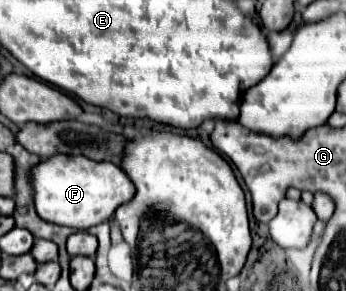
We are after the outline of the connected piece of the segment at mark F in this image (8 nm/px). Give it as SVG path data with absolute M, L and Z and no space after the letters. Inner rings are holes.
M53 155L43 159L31 173L35 187L35 207L41 219L87 231L99 223L107 223L115 209L135 195L135 185L127 173L109 161L91 161L83 155Z

